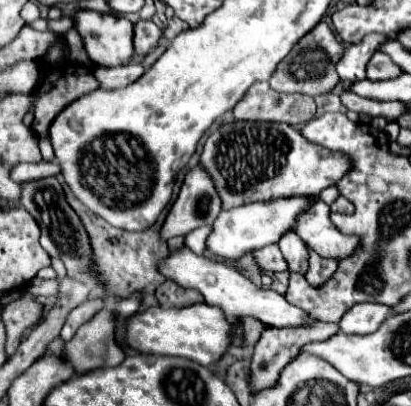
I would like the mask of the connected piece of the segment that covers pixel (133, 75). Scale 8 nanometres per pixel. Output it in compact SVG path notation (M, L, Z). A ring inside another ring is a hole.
M132 62L128 66L118 66L118 68L96 68L94 70L94 76L102 90L124 88L132 84L134 80L138 80L142 74L144 74L144 68L138 62Z

